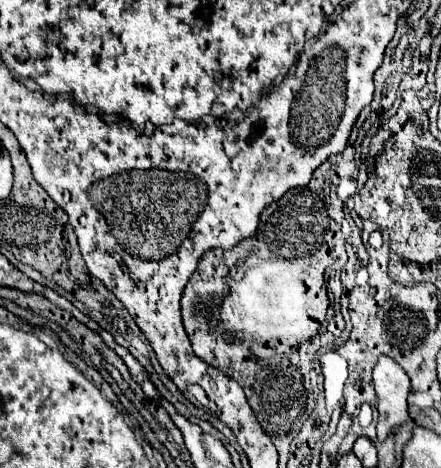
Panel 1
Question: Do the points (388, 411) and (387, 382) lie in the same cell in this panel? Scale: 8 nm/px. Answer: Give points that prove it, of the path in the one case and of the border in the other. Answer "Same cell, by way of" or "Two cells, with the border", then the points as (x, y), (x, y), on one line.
Same cell, by way of (392, 397)

